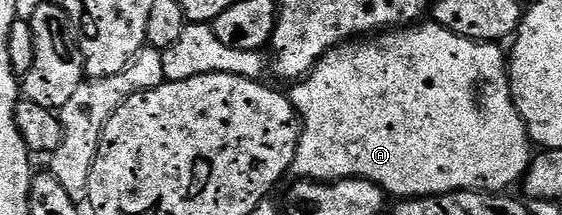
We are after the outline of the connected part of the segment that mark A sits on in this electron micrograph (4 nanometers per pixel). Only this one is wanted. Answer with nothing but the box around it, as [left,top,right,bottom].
[289,21,533,199]

